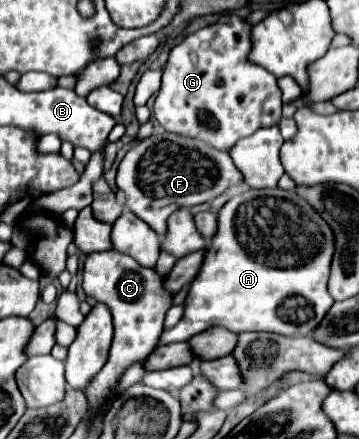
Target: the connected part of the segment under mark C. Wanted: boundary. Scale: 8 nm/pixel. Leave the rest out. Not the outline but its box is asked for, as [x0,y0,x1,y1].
[83,250,173,418]

